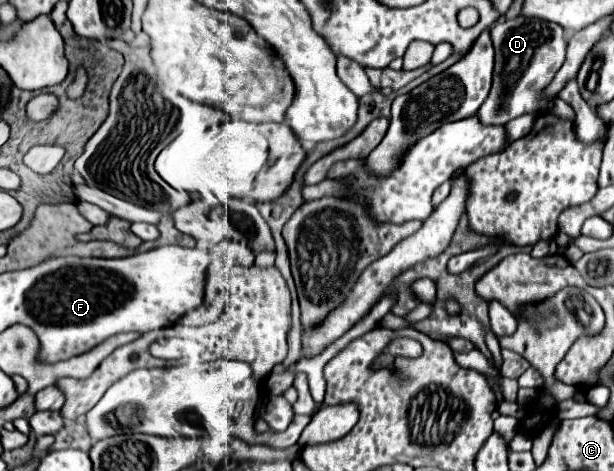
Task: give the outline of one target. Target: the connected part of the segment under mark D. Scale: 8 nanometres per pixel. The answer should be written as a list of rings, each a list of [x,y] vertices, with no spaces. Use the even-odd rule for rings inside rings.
[[[517,16],[513,20],[505,20],[493,26],[491,30],[493,46],[495,46],[495,70],[493,70],[493,86],[491,92],[477,110],[477,118],[481,124],[507,124],[509,120],[523,114],[537,114],[547,108],[549,100],[537,100],[545,90],[545,84],[553,80],[561,64],[565,62],[565,32],[559,24]]]

